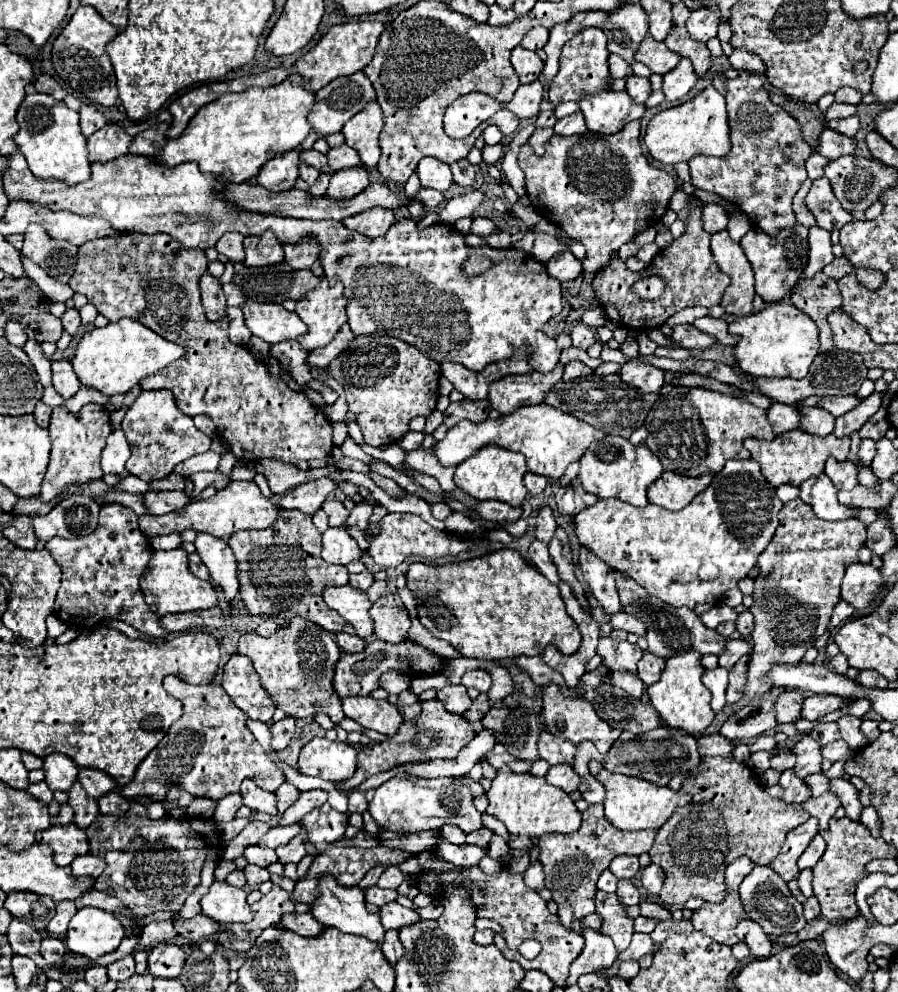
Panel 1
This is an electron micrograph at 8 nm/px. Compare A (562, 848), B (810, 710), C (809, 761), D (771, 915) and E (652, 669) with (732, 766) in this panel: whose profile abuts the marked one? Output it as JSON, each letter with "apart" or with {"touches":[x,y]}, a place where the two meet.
{"A":{"touches":[653,841]},"B":"apart","C":"apart","D":{"touches":[762,864]},"E":"apart"}

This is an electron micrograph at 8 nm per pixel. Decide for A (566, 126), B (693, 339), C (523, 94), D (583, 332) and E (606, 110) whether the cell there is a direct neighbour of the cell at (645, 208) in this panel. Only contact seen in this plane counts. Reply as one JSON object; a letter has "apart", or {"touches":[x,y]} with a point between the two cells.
{"A":{"touches":[569,135]},"B":"apart","C":"apart","D":"apart","E":{"touches":[615,132]}}

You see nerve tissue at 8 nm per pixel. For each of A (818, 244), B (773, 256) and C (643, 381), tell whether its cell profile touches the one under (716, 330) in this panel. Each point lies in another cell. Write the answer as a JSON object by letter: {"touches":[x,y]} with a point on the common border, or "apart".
{"A":"apart","B":"apart","C":"apart"}

